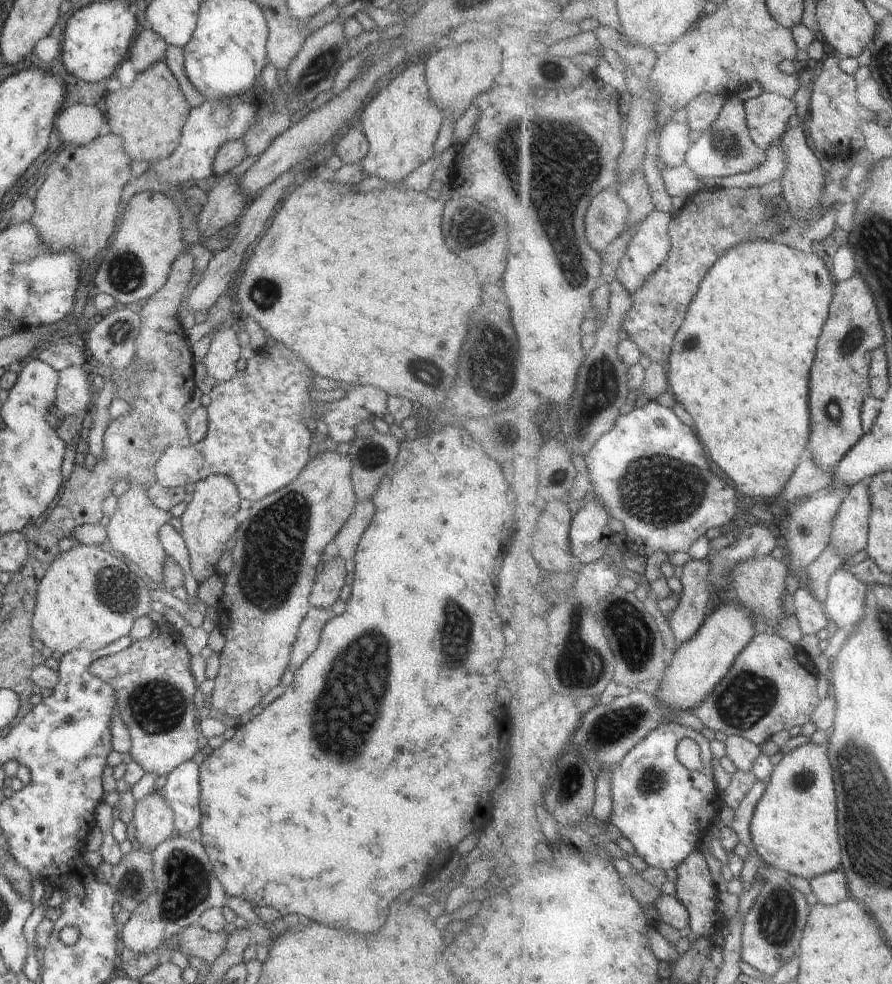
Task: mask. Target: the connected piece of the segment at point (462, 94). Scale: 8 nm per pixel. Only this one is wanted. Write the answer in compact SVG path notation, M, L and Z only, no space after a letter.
M466 42L456 48L434 49L424 58L425 80L434 107L442 114L448 112L452 121L457 121L478 94L494 86L494 76L500 72L502 52L496 44Z

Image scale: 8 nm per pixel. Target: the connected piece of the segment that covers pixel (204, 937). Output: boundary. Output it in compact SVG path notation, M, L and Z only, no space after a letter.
M190 925L184 930L180 930L178 934L174 934L177 941L172 936L168 940L171 943L162 942L156 952L158 956L165 954L166 958L172 958L174 952L180 952L186 958L196 957L204 960L207 964L214 964L226 946L227 936L221 932L212 933L205 928Z

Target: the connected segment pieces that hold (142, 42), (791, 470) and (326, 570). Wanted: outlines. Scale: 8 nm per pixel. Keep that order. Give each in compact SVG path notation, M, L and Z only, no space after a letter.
M147 26L140 31L131 45L128 59L132 62L134 71L140 73L158 62L165 61L166 50L167 43Z
M758 238L746 240L728 250L716 266L709 272L709 276L701 284L700 292L694 299L686 326L682 326L682 334L678 333L673 348L673 357L668 365L669 382L672 392L690 411L696 420L696 428L700 430L706 448L710 450L712 458L726 470L728 478L735 483L741 495L752 498L755 503L763 502L767 505L778 500L784 494L788 482L797 472L803 454L809 445L812 432L812 411L810 410L810 378L812 366L818 356L818 342L822 336L826 323L832 312L834 296L834 282L831 270L826 262L816 252L804 252L779 240Z
M334 556L322 566L322 572L316 576L309 599L312 606L328 610L339 599L340 590L346 585L346 569L344 560Z

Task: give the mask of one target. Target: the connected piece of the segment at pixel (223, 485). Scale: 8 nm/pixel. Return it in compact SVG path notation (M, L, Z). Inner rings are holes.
M223 475L208 476L198 482L193 493L192 502L181 516L181 535L188 549L192 576L200 584L215 572L215 565L226 550L226 541L233 538L239 527L236 513L241 510L241 499L236 486Z

